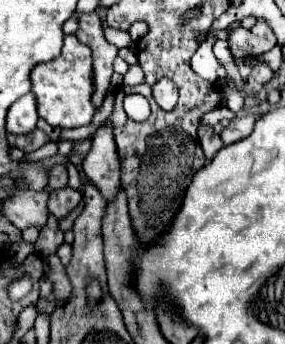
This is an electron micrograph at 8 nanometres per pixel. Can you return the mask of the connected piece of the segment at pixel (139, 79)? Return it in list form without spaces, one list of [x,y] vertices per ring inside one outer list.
[[[137,63],[137,65],[131,65],[131,67],[129,67],[127,75],[123,77],[123,83],[125,83],[125,85],[139,85],[139,83],[143,83],[143,79],[145,79],[143,69],[141,69],[139,63]]]

